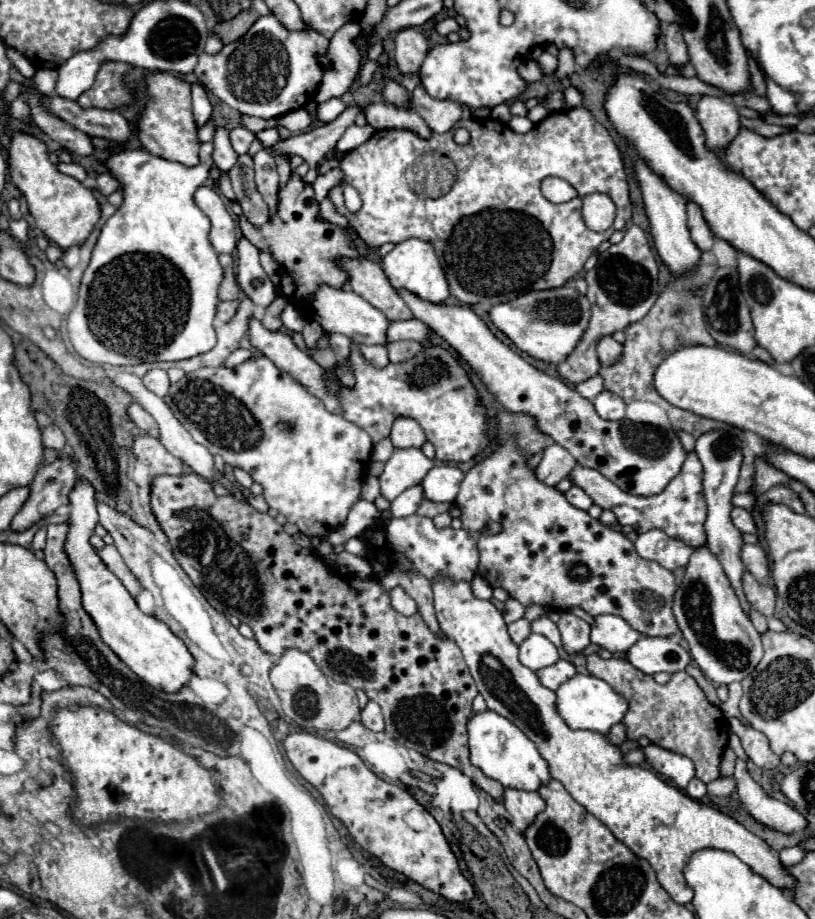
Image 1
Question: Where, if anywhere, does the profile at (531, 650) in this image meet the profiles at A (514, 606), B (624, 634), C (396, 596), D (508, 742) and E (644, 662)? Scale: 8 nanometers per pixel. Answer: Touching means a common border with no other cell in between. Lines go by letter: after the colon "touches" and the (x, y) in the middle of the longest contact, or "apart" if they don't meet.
A: apart
B: apart
C: apart
D: apart
E: apart

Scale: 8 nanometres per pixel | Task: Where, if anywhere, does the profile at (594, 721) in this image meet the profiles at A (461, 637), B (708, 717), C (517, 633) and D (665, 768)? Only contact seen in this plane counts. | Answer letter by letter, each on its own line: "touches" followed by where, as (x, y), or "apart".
A: touches (567, 724)
B: touches (614, 690)
C: apart
D: apart

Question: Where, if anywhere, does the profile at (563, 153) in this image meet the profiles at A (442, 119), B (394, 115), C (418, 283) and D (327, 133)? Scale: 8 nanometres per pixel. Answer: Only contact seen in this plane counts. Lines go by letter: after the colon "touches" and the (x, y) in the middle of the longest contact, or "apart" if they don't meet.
A: touches (447, 130)
B: touches (406, 129)
C: touches (432, 246)
D: touches (319, 164)

